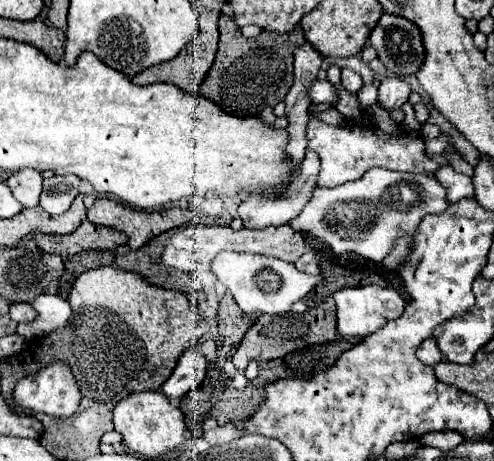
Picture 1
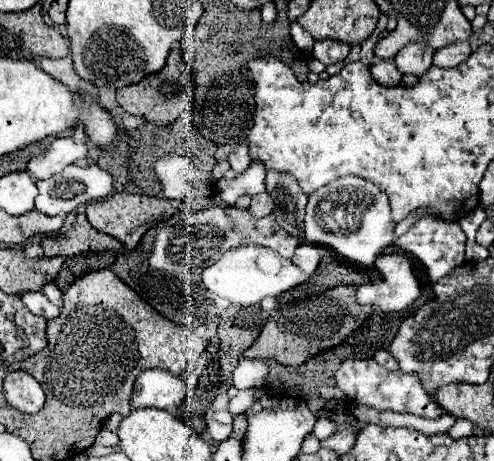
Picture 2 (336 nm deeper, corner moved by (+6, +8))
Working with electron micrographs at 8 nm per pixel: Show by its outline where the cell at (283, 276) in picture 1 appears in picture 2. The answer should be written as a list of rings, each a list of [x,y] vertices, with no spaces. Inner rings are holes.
[[[238,246],[238,248],[230,248],[228,252],[224,252],[224,256],[208,266],[202,272],[202,282],[206,284],[206,288],[226,300],[232,300],[234,304],[240,306],[254,306],[258,304],[262,298],[266,296],[278,296],[286,290],[290,290],[290,286],[298,286],[304,284],[308,280],[308,276],[296,266],[292,264],[292,260],[280,256],[278,252],[270,250],[270,248],[262,248],[262,246]]]

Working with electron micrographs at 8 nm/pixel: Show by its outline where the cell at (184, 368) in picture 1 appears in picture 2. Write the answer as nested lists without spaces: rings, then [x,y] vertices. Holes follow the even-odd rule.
[[[152,368],[138,376],[132,394],[132,408],[178,406],[184,400],[186,392],[188,386],[180,376],[170,374],[168,370],[162,368]]]

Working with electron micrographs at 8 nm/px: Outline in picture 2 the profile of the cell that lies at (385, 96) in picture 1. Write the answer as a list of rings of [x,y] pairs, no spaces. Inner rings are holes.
[[[410,44],[406,48],[402,48],[402,52],[398,52],[398,56],[394,58],[396,68],[400,74],[412,74],[412,76],[422,76],[430,70],[432,66],[432,56],[434,50],[426,44]]]

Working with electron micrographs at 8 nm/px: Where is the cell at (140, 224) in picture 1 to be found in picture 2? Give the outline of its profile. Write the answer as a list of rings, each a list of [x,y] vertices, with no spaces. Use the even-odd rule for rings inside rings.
[[[118,192],[112,194],[104,200],[96,200],[90,202],[86,208],[86,218],[88,222],[96,228],[102,230],[114,238],[118,238],[128,250],[132,246],[136,246],[140,242],[140,238],[144,236],[144,232],[154,226],[160,220],[168,220],[176,210],[180,210],[180,202],[178,200],[166,200],[166,198],[152,198],[146,194],[128,194],[128,192]]]

